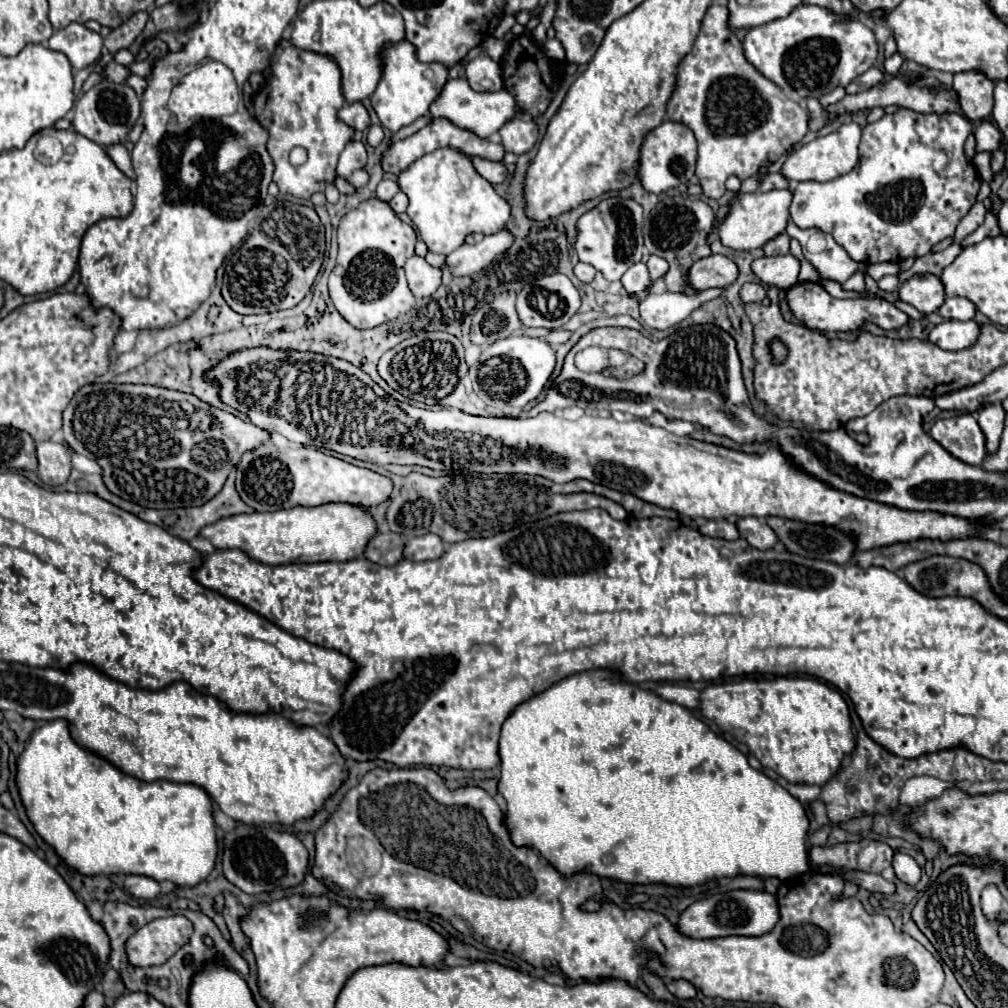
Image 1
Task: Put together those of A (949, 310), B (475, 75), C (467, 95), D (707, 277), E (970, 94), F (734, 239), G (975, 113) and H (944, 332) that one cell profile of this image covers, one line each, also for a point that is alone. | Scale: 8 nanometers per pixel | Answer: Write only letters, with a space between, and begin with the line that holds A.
A
B
C
D
E G
F
H

